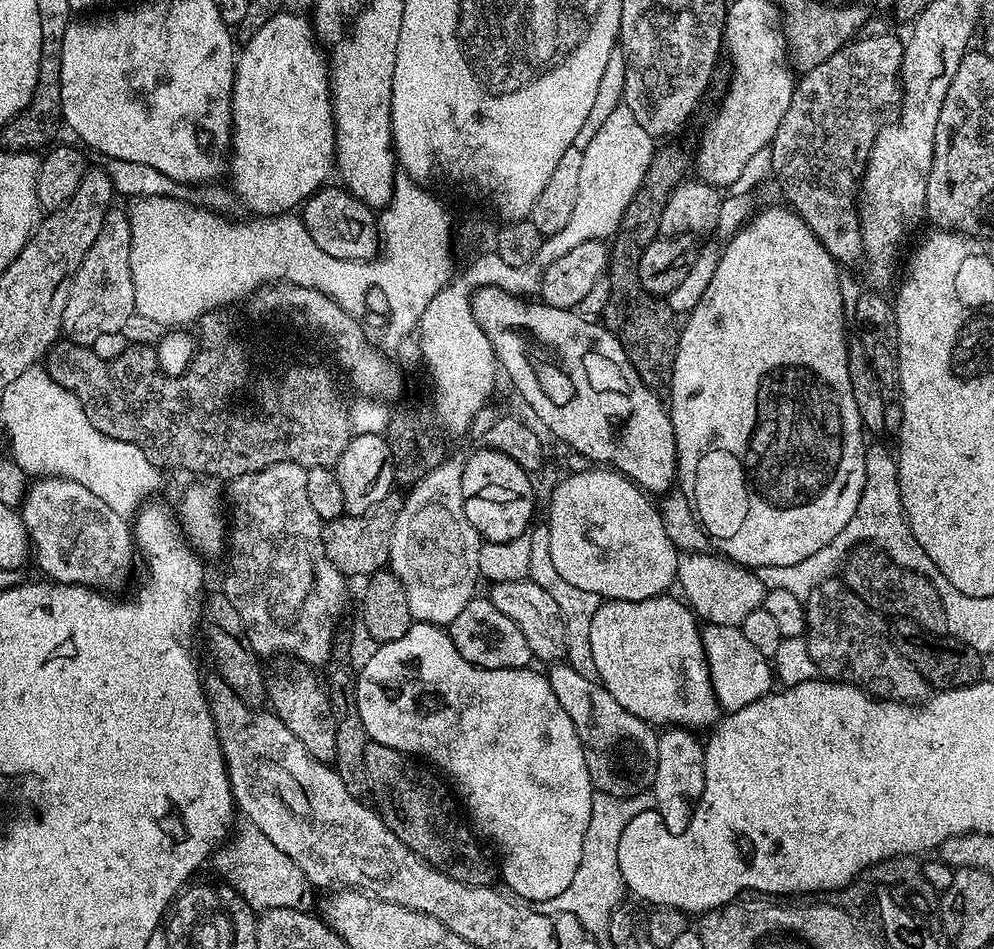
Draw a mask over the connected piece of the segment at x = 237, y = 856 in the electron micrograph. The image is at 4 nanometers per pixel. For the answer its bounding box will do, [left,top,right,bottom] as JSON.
[214,822,312,910]

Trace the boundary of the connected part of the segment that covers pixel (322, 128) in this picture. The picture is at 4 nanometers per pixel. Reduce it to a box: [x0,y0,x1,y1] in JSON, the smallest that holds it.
[230,10,336,217]

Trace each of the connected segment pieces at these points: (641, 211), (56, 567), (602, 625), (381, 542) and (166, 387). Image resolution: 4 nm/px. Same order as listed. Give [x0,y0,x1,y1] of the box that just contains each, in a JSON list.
[[602,144,690,390],[19,476,138,590],[590,594,718,730],[324,491,405,578],[46,312,354,482]]

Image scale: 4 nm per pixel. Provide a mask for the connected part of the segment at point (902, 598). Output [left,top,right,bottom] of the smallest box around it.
[842,544,947,634]

